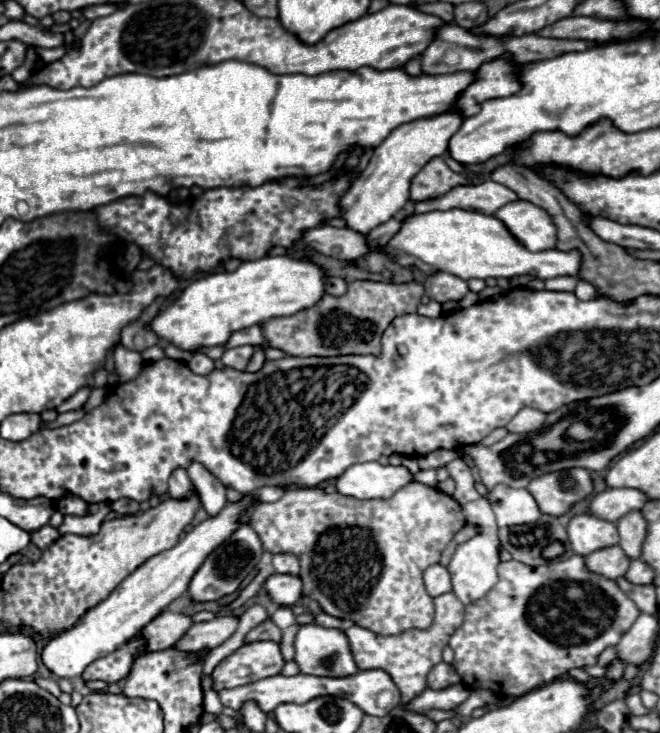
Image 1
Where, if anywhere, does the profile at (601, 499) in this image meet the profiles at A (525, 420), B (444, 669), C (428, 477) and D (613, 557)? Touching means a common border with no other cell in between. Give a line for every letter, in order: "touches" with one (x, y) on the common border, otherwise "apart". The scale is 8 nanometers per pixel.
A: apart
B: apart
C: apart
D: apart

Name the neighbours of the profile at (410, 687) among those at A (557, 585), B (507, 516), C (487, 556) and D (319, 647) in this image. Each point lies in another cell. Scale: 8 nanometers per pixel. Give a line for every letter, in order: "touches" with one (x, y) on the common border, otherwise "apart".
A: touches (458, 627)
B: apart
C: touches (457, 598)
D: touches (351, 651)

